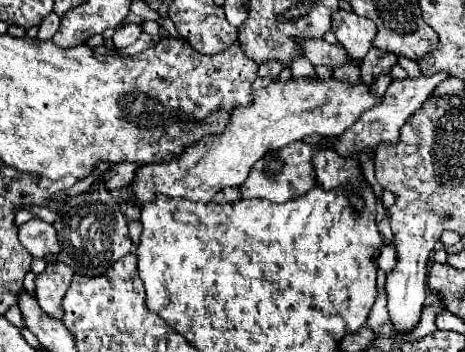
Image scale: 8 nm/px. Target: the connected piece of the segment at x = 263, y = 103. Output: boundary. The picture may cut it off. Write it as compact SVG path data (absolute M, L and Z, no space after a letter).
M293 77L285 83L283 81L273 81L273 83L269 83L269 87L253 91L253 101L251 101L249 107L235 107L231 111L229 125L225 127L223 133L203 137L195 145L185 147L185 151L169 163L141 165L139 175L135 175L135 183L133 183L135 197L137 197L139 203L147 203L147 201L153 199L153 187L155 187L157 193L163 193L163 195L169 195L169 197L187 197L191 201L207 203L223 187L239 187L247 179L255 161L259 157L263 157L265 153L281 149L281 147L285 147L293 141L299 141L299 139L307 137L307 135L339 137L347 127L351 127L355 123L355 119L359 119L359 115L365 109L371 109L377 103L381 103L381 97L377 97L371 91L371 85L365 85L365 83L351 85L351 83L339 81L335 77L329 77L325 81L321 81L321 79L293 79Z

